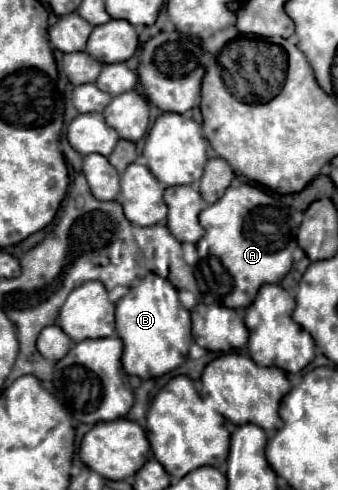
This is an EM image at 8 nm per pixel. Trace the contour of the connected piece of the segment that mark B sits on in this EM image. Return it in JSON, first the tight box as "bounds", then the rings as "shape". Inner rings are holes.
{"bounds":[115,274,191,380],"shape":[[[147,274],[139,286],[131,288],[119,302],[117,302],[117,310],[115,310],[115,318],[117,318],[117,336],[123,340],[123,368],[127,374],[131,376],[139,376],[141,380],[149,380],[149,378],[157,378],[163,376],[171,370],[175,370],[189,352],[189,344],[191,344],[191,320],[189,320],[189,312],[179,304],[177,298],[177,290],[175,286],[165,280],[159,278],[155,274]]]}

